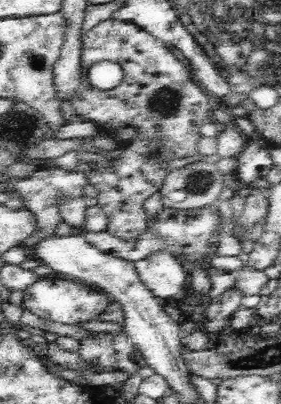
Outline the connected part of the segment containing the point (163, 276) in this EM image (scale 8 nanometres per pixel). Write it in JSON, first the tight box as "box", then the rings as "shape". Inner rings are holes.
{"box":[134,249,187,300],"shape":[[[159,249],[134,263],[144,285],[160,300],[166,300],[185,289],[187,273],[181,259],[167,249]]]}

